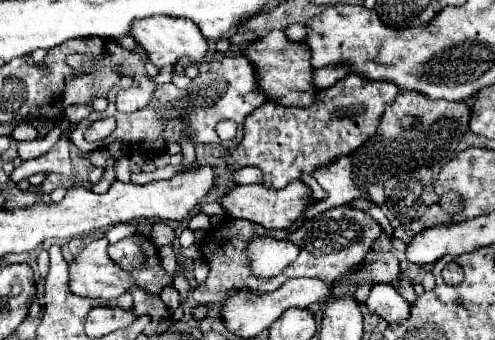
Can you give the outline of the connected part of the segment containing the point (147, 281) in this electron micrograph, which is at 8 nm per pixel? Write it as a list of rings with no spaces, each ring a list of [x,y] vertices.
[[[133,234],[131,238],[111,244],[109,256],[115,264],[119,260],[119,266],[131,274],[133,282],[151,296],[159,296],[161,290],[171,286],[175,280],[175,276],[165,272],[153,242],[141,234]]]

